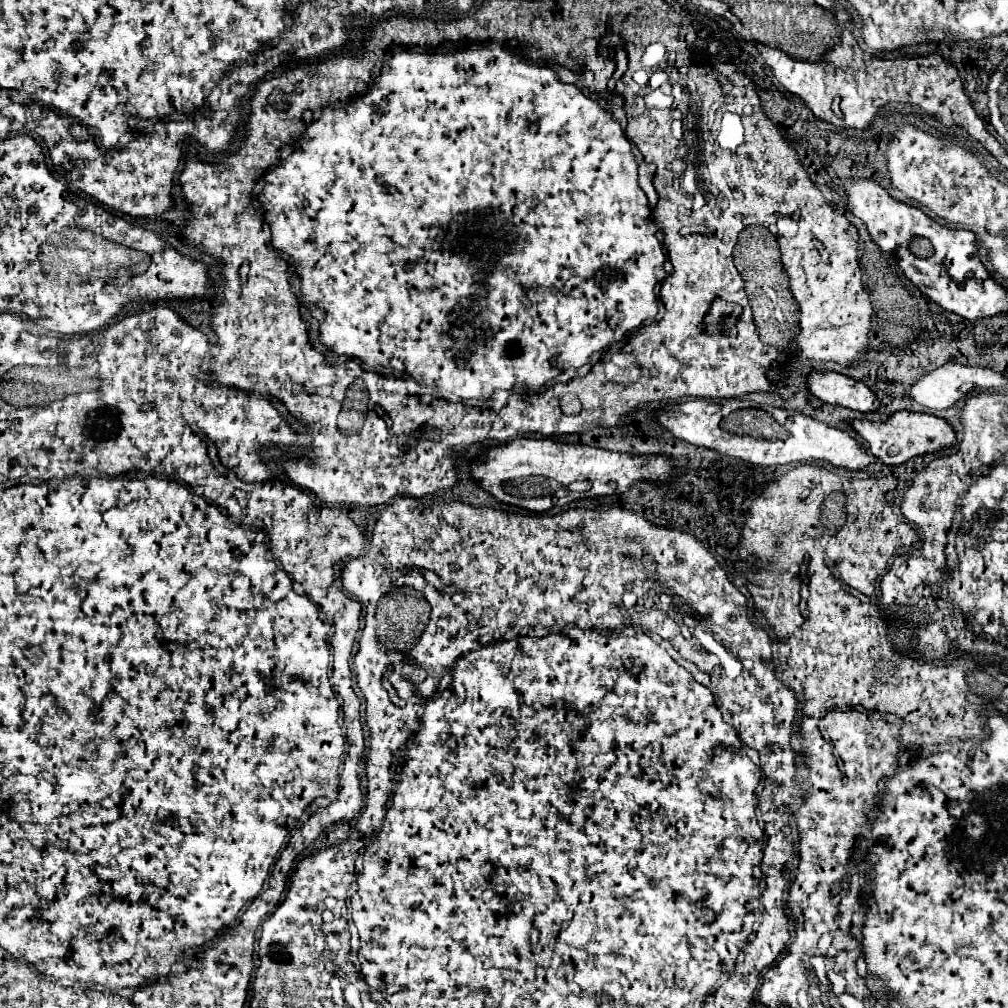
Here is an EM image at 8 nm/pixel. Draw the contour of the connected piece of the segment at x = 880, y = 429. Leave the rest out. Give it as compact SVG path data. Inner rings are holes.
M899 410L895 414L891 414L887 420L881 422L873 422L873 420L849 420L847 422L859 436L863 436L869 444L869 450L875 458L879 458L885 464L903 464L913 456L919 454L927 454L927 452L935 452L941 450L945 446L955 444L955 432L953 428L931 414L923 414L923 412L909 412L909 410Z

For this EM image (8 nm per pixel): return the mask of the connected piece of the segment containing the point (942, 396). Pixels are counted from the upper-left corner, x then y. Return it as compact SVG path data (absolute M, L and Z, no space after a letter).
M949 360L947 364L923 374L921 378L917 378L913 384L911 384L911 398L917 402L917 404L923 404L923 406L929 406L933 410L945 410L949 408L951 404L955 404L957 400L965 398L973 388L983 388L983 390L999 390L999 388L1005 388L1005 378L999 374L999 372L993 372L989 368L981 368L981 366L963 366L963 364L957 364L953 360Z

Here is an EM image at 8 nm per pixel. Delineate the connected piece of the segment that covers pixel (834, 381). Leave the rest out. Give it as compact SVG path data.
M811 370L807 374L807 388L813 396L829 404L839 404L861 412L871 412L879 408L875 394L863 382L837 372Z

